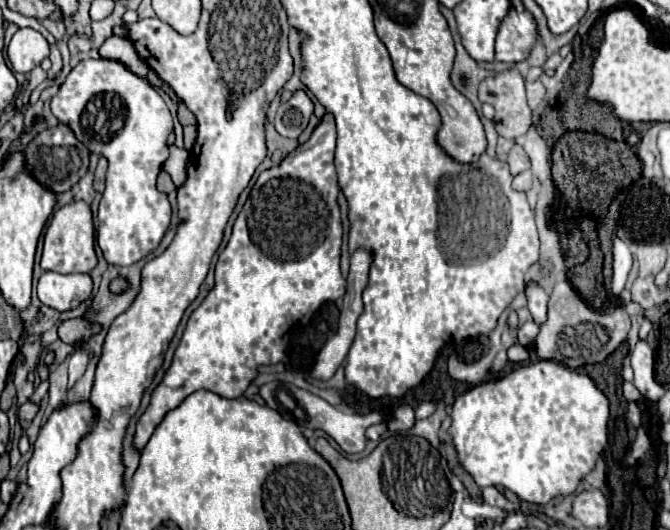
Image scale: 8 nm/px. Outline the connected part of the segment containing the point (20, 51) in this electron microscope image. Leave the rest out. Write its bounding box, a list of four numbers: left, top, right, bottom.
[7,28,49,74]

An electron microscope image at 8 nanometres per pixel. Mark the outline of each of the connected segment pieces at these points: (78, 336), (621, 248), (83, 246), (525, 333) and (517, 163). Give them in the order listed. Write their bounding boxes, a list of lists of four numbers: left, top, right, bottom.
[[59,318,99,344],[611,238,633,297],[41,202,97,274],[517,322,539,346],[507,144,529,174]]

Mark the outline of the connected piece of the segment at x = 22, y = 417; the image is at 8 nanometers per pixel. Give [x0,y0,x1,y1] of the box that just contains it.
[19,402,39,428]

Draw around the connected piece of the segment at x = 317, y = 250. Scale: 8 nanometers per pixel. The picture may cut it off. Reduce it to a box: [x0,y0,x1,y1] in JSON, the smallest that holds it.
[133,112,345,450]

